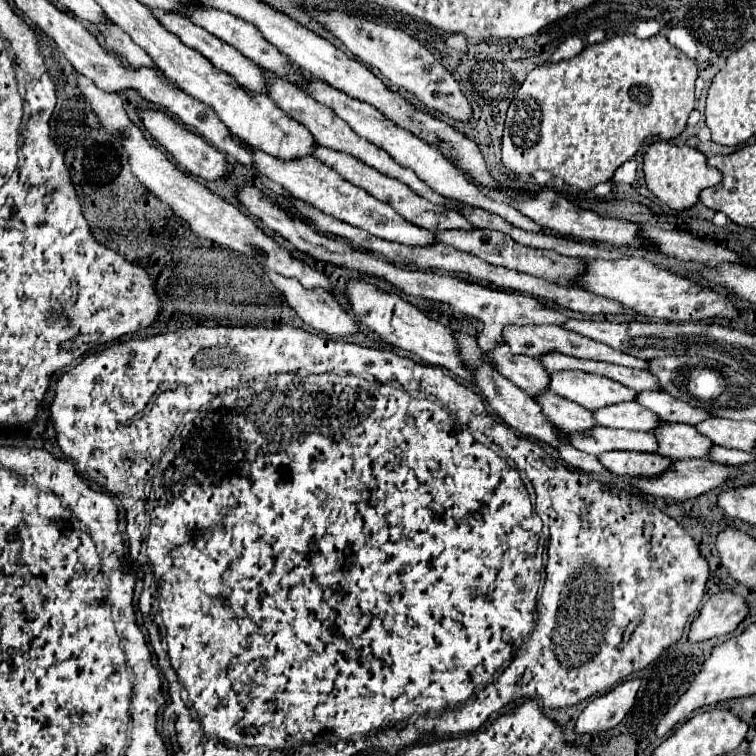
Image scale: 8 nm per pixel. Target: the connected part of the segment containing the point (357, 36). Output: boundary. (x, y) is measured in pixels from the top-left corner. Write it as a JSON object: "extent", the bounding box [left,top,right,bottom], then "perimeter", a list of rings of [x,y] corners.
{"extent":[312,7,472,123],"perimeter":[[[320,7],[314,9],[312,17],[318,23],[322,23],[330,33],[334,33],[350,49],[350,53],[360,57],[364,63],[380,69],[380,73],[386,79],[390,79],[394,85],[416,95],[416,99],[424,103],[426,107],[442,115],[448,115],[454,121],[464,121],[464,123],[472,121],[472,107],[468,99],[462,95],[456,79],[440,65],[440,61],[432,53],[428,53],[416,39],[412,39],[404,31],[376,25],[372,21],[364,21],[364,19],[350,17],[340,11],[330,11],[330,9],[320,9]]]}

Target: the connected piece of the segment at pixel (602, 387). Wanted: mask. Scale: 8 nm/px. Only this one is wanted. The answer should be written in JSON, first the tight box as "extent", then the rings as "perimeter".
{"extent":[550,371,636,409],"perimeter":[[[556,371],[550,373],[550,391],[584,405],[586,409],[600,409],[620,401],[632,401],[636,397],[634,389],[612,381],[602,375],[592,375],[584,371]]]}

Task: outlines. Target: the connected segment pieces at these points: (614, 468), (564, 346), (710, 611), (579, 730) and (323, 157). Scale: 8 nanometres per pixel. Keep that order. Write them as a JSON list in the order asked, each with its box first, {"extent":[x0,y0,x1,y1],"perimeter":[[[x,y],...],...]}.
[{"extent":[598,451,672,477],"perimeter":[[[608,451],[602,453],[598,459],[612,473],[630,477],[660,475],[672,463],[670,457],[664,457],[660,453],[640,453],[640,451]]]},{"extent":[502,327,646,369],"perimeter":[[[504,327],[502,329],[502,337],[504,341],[510,345],[512,353],[522,353],[522,355],[528,355],[528,357],[540,357],[544,353],[550,353],[550,351],[560,351],[560,353],[566,353],[570,357],[578,357],[578,359],[594,359],[594,361],[606,361],[606,363],[616,363],[616,365],[624,365],[624,367],[632,367],[632,369],[646,369],[646,361],[640,361],[638,357],[632,357],[632,355],[626,355],[626,353],[620,353],[604,343],[598,343],[590,337],[584,337],[584,335],[578,335],[578,333],[572,333],[564,327]]]},{"extent":[688,593,748,643],"perimeter":[[[716,593],[702,607],[700,615],[690,627],[688,639],[692,643],[722,637],[732,633],[748,615],[746,601],[736,593]]]},{"extent":[574,679,640,737],"perimeter":[[[632,679],[614,687],[606,695],[600,695],[594,701],[590,701],[588,707],[580,713],[574,725],[574,733],[582,737],[614,729],[632,709],[638,689],[640,689],[640,679]]]},{"extent":[314,145,472,229],"perimeter":[[[316,145],[314,157],[320,159],[322,163],[326,163],[336,173],[340,173],[340,177],[344,177],[346,181],[352,181],[352,185],[356,185],[356,187],[372,193],[376,199],[392,205],[392,209],[396,209],[396,213],[400,213],[404,219],[412,221],[414,225],[420,225],[420,227],[426,227],[426,229],[472,229],[472,225],[468,225],[468,221],[464,221],[464,217],[458,211],[454,213],[454,209],[448,209],[448,207],[442,207],[442,205],[434,205],[430,201],[424,201],[424,197],[412,193],[412,189],[408,189],[408,185],[404,185],[402,181],[384,177],[380,171],[364,165],[362,161],[358,161],[356,157],[352,157],[348,153],[340,153],[340,151]]]}]

